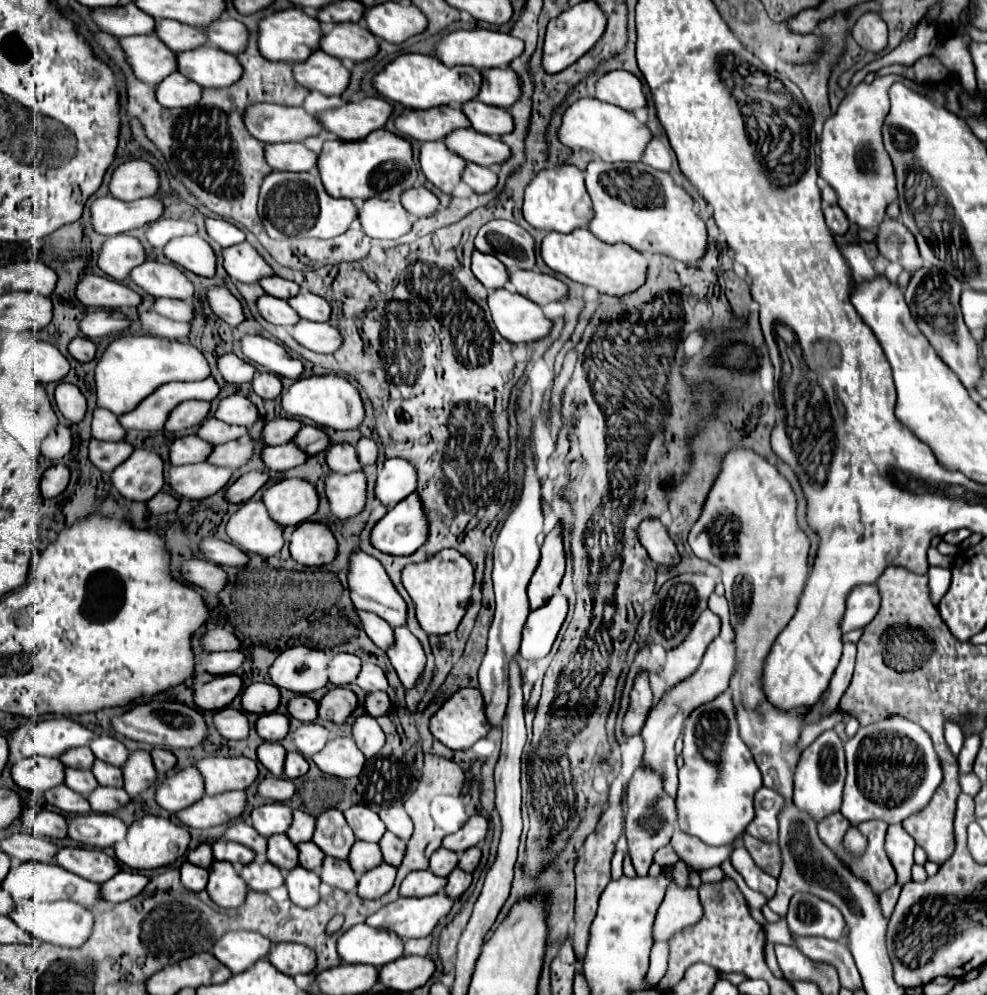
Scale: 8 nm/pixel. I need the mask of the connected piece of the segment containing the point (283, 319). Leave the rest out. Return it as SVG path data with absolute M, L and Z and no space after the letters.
M263 294L257 298L257 310L267 322L279 324L279 326L293 326L301 320L297 312L287 304L287 300L281 300L269 294Z

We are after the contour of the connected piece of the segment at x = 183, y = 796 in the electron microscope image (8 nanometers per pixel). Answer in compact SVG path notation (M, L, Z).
M193 766L165 774L155 790L155 802L169 812L183 810L195 804L195 800L199 800L201 796L203 780Z

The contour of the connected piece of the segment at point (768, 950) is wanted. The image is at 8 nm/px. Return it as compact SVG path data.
M767 943L765 945L765 959L767 962L767 965L769 966L770 970L775 974L775 976L779 978L784 978L783 973L779 969L775 951L774 951L775 945L773 943Z

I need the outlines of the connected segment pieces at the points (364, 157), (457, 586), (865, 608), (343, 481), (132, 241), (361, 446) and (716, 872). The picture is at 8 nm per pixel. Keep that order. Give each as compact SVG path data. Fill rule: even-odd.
M375 130L367 138L357 142L331 140L325 142L317 160L319 178L329 196L349 198L349 200L399 200L405 188L411 188L417 180L417 166L413 166L411 144L405 138L389 130Z
M441 550L431 560L403 568L401 582L415 604L415 616L427 634L447 634L459 626L471 598L473 568L457 550Z
M875 584L855 586L847 596L847 608L841 620L841 632L851 632L867 626L879 610L879 592Z
M329 472L325 478L325 496L329 500L331 514L345 520L359 514L365 506L367 480L365 474L359 472Z
M127 234L109 236L99 252L97 266L111 276L113 280L125 280L129 272L145 262L143 246L137 238L131 238Z
M361 438L357 442L357 456L359 456L359 462L365 466L365 464L375 464L377 460L377 444L369 438Z
M715 866L715 868L703 868L703 870L699 870L699 876L701 876L703 882L715 882L715 880L723 880L725 878L725 874L721 872L719 866Z

